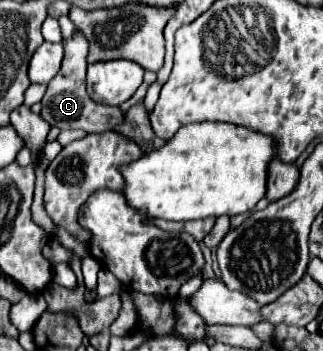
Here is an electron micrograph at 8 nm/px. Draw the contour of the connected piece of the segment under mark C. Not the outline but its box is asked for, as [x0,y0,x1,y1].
[41,31,123,133]

